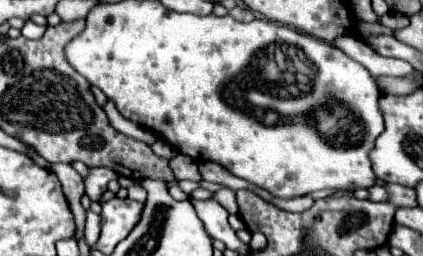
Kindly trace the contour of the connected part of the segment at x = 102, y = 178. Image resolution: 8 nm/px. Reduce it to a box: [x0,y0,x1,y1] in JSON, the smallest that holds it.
[83,168,117,202]

